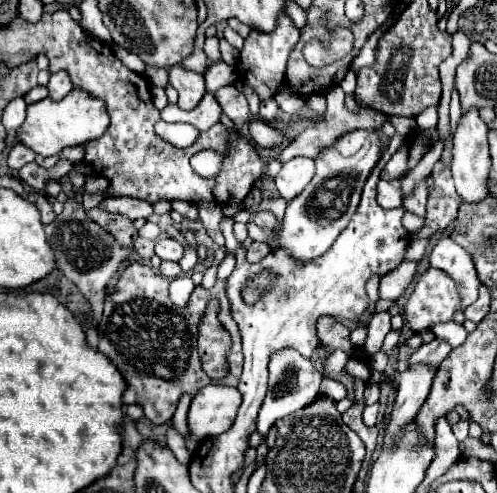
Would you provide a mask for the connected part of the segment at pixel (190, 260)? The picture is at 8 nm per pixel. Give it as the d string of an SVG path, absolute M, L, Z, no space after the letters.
M188 245L188 247L184 248L184 254L179 261L179 265L181 266L183 272L191 271L198 260L197 252L195 248L191 246L192 245Z

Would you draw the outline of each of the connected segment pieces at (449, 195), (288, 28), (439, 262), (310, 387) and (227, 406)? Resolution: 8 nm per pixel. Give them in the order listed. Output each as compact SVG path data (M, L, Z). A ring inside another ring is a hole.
M440 161L432 169L432 179L434 187L428 195L428 205L426 205L426 225L412 235L412 239L424 239L432 237L434 233L446 229L458 215L458 207L462 205L460 195L454 189L450 165L442 165Z
M282 15L278 19L278 25L272 33L258 33L256 29L250 31L248 39L244 41L244 49L240 53L240 61L238 61L238 73L240 79L244 79L258 95L260 99L272 99L274 93L278 91L278 87L284 81L284 73L286 73L286 61L290 51L294 49L294 45L298 43L298 29L292 25L292 19L288 15Z
M440 239L432 249L430 265L448 273L456 281L458 293L460 293L460 311L454 313L452 321L462 325L464 309L478 299L478 287L480 287L480 279L476 275L472 257L452 239Z
M290 347L280 349L280 353L272 353L270 355L268 373L270 373L270 377L268 377L268 393L266 393L266 399L264 399L262 409L258 413L258 431L262 435L266 435L268 429L278 419L282 419L284 415L296 413L302 407L314 403L316 397L318 397L320 381L322 381L322 375L316 371L316 367L312 365L312 361L306 359L306 357L302 357L296 349L290 349Z
M206 385L196 393L188 411L188 429L194 437L216 437L230 429L236 411L242 403L242 395L236 387Z

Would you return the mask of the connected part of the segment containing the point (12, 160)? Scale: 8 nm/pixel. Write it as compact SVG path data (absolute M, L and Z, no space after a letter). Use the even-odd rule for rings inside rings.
M16 143L16 145L10 149L10 153L8 153L8 167L14 169L14 171L18 171L18 169L22 169L26 163L34 161L34 157L36 157L36 153L34 153L32 149L28 149L28 147L22 145L22 143Z

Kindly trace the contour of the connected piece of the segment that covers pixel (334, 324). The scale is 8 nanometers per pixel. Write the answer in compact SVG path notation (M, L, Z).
M320 317L320 321L318 321L318 339L330 351L342 349L350 359L358 359L358 361L370 365L370 357L366 353L362 353L360 347L354 347L350 343L350 331L342 323L338 323L334 317Z

